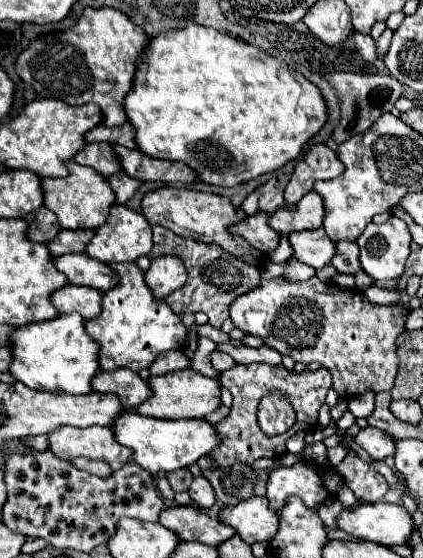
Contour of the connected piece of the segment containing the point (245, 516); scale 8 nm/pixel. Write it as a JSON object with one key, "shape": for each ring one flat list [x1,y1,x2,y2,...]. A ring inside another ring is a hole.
{"shape":[[254,496,234,506,222,506,218,520,232,526,248,542,268,542,278,532,278,514,268,508,266,496]]}

